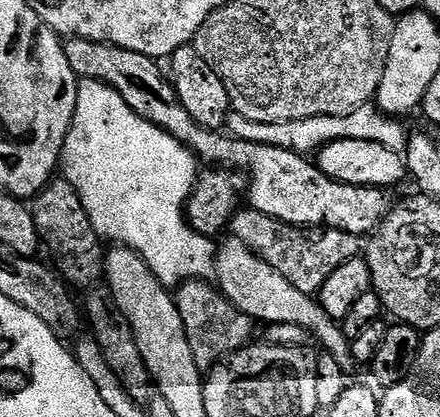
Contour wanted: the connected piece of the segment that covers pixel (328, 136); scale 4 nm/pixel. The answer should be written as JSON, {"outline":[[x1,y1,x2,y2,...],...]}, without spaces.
{"outline":[[368,102,360,109,356,109,347,115,308,117,300,121,284,121,283,123,257,123,256,121,248,121,248,117,234,113,228,120,228,131,236,139,252,141,256,145,268,145,276,149,294,151,297,155,304,156,317,152,327,143,335,143,341,139,372,141,376,145,384,145,384,149,392,149,402,153,406,150,408,131,405,131,398,123,401,122,385,115,373,102]]}

